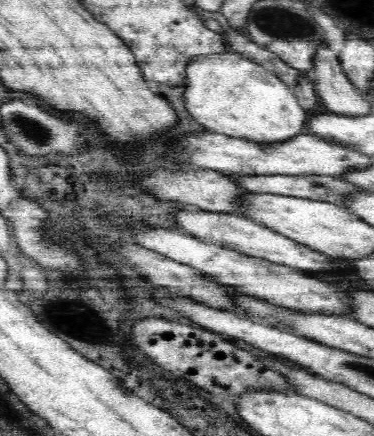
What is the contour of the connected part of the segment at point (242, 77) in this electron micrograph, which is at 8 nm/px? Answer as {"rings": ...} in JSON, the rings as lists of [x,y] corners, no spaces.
{"rings":[[[240,53],[198,56],[189,64],[184,103],[192,117],[208,131],[262,145],[287,141],[305,132],[307,115],[292,90],[272,71]]]}

